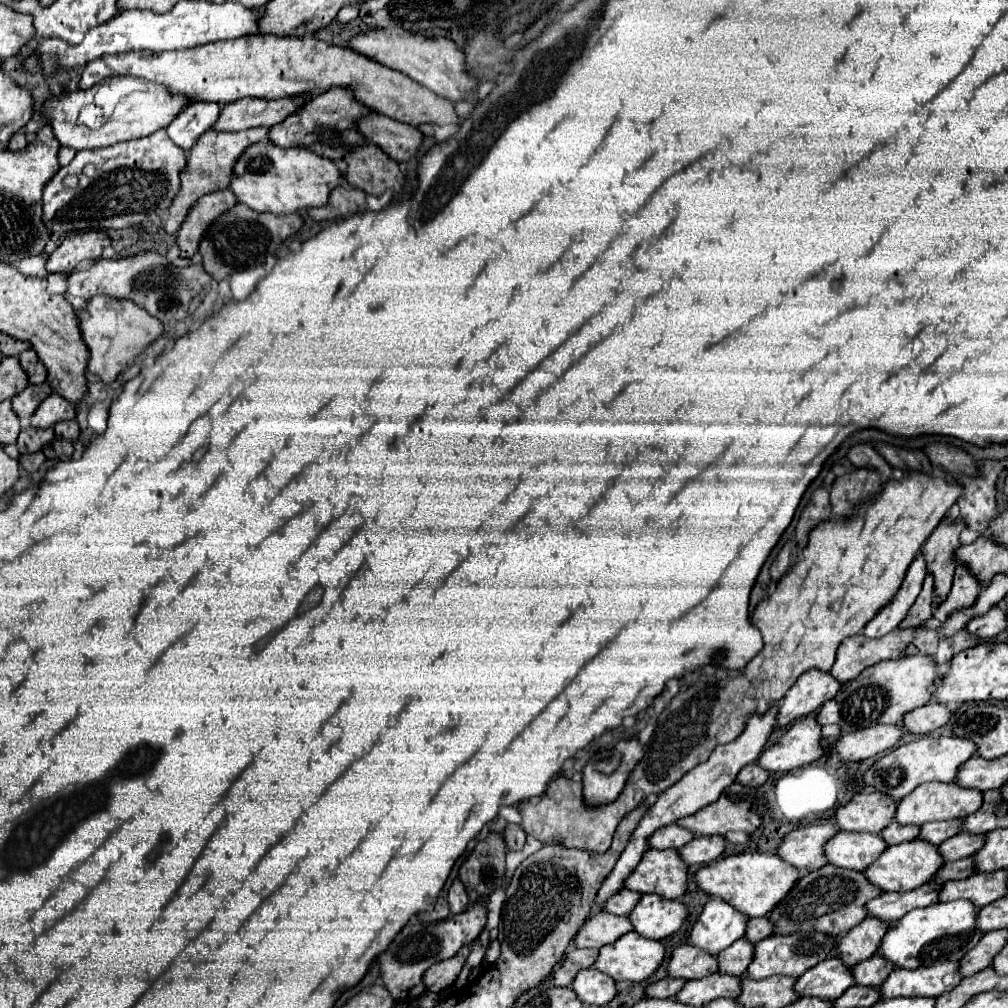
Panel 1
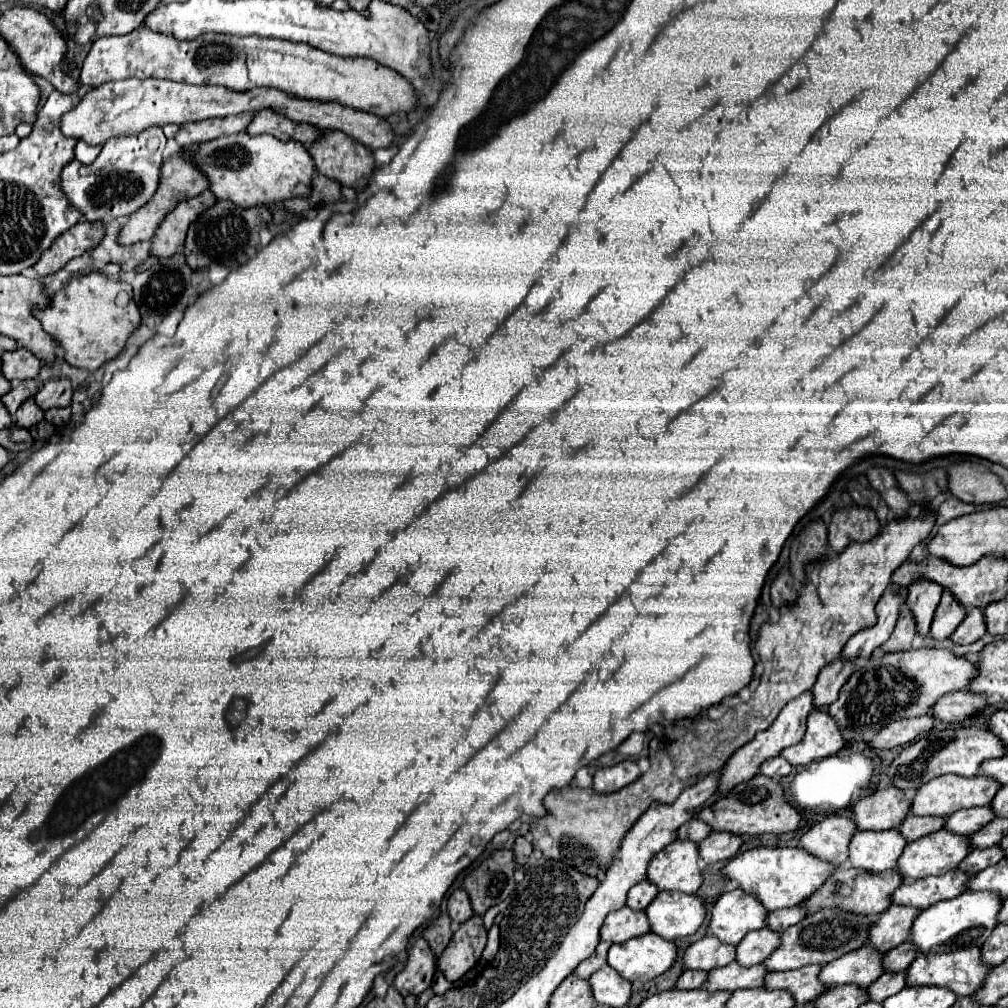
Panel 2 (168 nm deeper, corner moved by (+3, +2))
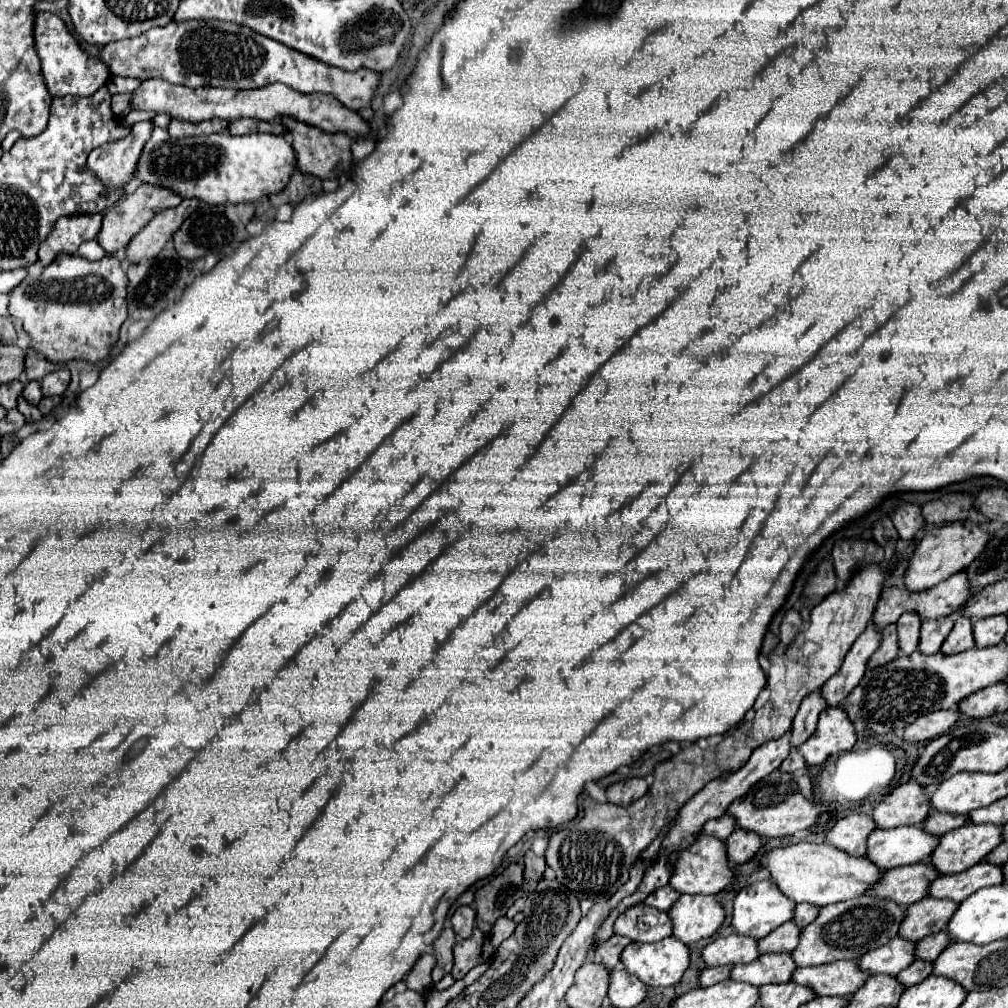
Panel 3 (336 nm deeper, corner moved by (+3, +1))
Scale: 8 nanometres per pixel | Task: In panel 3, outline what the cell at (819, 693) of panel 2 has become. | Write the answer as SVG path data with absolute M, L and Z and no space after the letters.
M815 691L813 695L807 695L803 701L801 701L801 707L793 719L793 727L791 727L791 747L797 749L801 743L805 743L815 727L817 727L817 717L819 717L819 711L825 707L825 701L821 699L821 693Z

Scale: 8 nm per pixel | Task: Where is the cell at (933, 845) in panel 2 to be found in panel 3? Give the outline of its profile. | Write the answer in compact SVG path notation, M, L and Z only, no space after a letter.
M975 825L953 829L941 837L939 847L931 855L931 863L941 873L961 873L989 855L1003 839L1001 825Z

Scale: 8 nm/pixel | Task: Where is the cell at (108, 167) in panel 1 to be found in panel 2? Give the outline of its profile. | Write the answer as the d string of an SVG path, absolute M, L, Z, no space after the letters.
M153 128L153 130L143 130L137 136L129 136L129 138L111 138L103 148L101 154L97 156L97 160L89 166L81 164L79 160L71 160L63 172L61 172L61 192L65 194L65 198L69 200L69 204L81 212L81 216L87 222L95 222L95 220L105 220L109 216L113 218L127 218L129 214L135 214L139 208L143 208L153 194L159 188L159 178L161 178L161 164L163 164L163 154L161 148L165 146L167 138L163 134L161 128Z

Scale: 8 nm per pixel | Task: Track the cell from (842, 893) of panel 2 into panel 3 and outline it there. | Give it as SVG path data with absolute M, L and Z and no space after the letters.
M913 863L913 865L903 865L897 869L889 869L883 875L883 883L877 883L875 887L869 889L871 895L877 897L891 897L901 907L909 907L909 903L921 901L927 897L931 883L939 877L941 873L933 867L933 863Z

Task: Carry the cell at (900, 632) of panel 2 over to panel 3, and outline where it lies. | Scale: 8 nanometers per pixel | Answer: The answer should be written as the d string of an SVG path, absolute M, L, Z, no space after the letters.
M893 625L893 627L885 627L885 629L883 629L881 647L871 655L867 667L869 667L869 669L881 667L881 665L893 661L895 657L897 657L897 625Z

